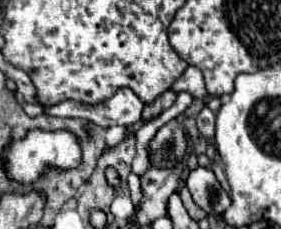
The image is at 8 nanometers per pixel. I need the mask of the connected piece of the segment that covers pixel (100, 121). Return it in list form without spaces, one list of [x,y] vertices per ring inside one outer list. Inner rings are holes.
[[[119,88],[113,98],[107,102],[101,102],[97,106],[75,102],[75,100],[65,100],[55,106],[43,106],[43,112],[49,116],[59,116],[59,118],[85,118],[97,126],[109,128],[109,126],[131,126],[141,120],[145,104],[129,90],[129,88]]]

